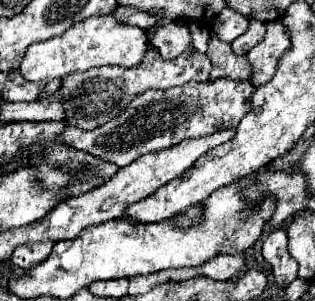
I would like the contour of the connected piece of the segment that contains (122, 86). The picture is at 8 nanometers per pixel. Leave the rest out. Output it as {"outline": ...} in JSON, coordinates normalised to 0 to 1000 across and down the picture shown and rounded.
{"outline":[[[473,163],[448,216],[435,223],[390,229],[371,216],[333,216],[333,223],[295,223],[244,249],[206,249],[194,256],[194,289],[187,289],[194,349],[206,369],[200,402],[232,409],[263,435],[289,435],[333,415],[346,395],[365,395],[378,369],[390,369],[435,316],[448,316],[467,296],[537,296],[600,269],[657,269],[663,243],[670,243],[663,189],[619,163],[575,176],[549,203],[517,203],[498,169]]]}

